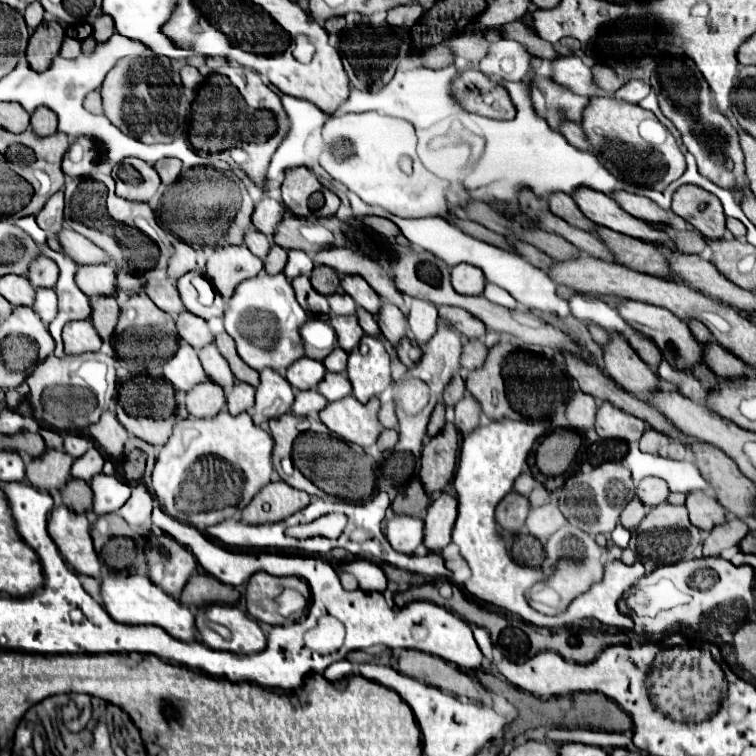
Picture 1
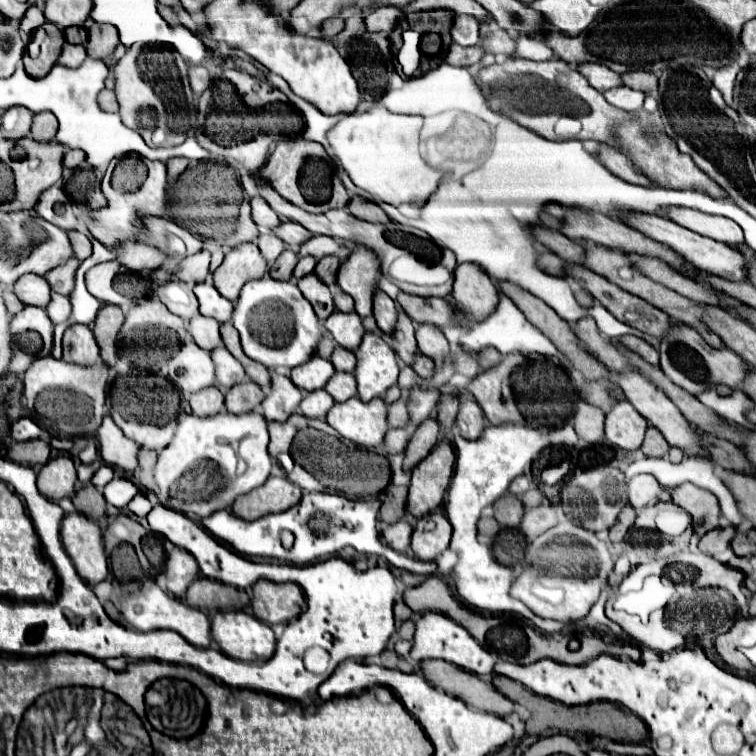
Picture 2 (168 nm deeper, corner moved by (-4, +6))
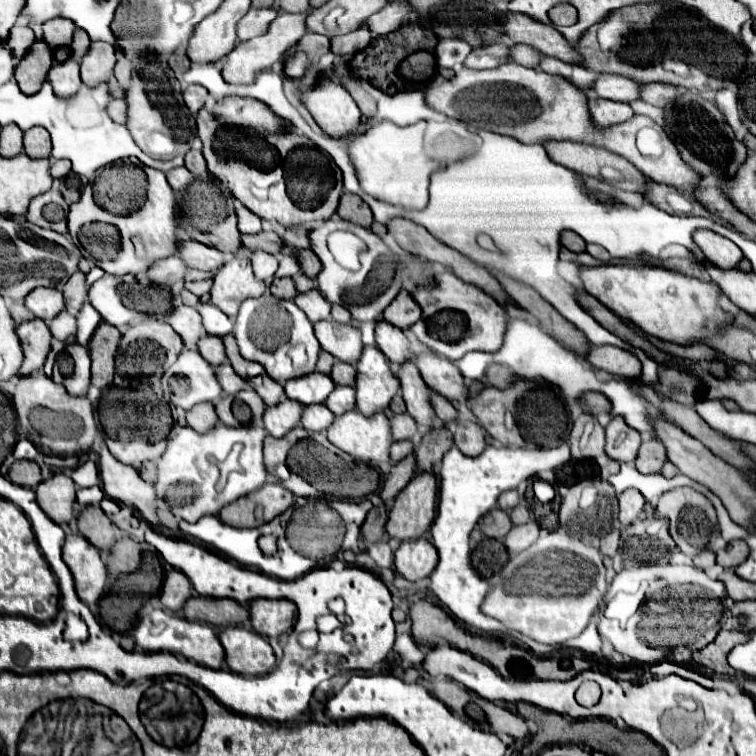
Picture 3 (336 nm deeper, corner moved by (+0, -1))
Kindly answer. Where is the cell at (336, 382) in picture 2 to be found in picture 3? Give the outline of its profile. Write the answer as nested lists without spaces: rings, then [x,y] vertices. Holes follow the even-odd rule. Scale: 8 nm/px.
[[[336,386],[334,392],[332,392],[332,394],[328,396],[328,400],[326,400],[326,406],[328,406],[336,416],[340,416],[340,414],[356,408],[354,394],[356,394],[356,392],[354,392],[354,388],[350,388],[350,386]]]

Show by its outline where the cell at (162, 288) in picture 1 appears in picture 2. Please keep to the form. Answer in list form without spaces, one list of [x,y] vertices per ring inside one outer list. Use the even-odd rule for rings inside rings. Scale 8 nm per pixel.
[[[168,281],[154,289],[158,299],[172,311],[174,315],[182,317],[184,321],[198,315],[198,299],[192,293],[192,287],[182,281]]]

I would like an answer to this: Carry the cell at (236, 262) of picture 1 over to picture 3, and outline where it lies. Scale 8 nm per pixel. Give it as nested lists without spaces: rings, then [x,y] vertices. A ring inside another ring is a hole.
[[[240,256],[226,262],[214,276],[214,286],[210,290],[210,302],[220,308],[226,316],[234,318],[240,304],[246,298],[262,296],[266,284],[256,280],[252,274],[250,258]]]

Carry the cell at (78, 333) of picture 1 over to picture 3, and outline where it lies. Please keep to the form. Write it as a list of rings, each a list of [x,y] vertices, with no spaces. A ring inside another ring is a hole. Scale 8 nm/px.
[[[70,344],[70,346],[66,346],[66,352],[74,360],[74,374],[68,376],[68,378],[60,378],[58,382],[64,384],[64,388],[70,396],[86,396],[88,386],[90,386],[90,356],[88,356],[88,350],[80,344]]]

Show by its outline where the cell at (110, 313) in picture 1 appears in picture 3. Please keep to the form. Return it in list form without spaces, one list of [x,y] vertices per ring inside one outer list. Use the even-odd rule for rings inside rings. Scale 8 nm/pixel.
[[[100,324],[90,340],[90,360],[92,360],[92,386],[104,390],[112,384],[114,358],[120,342],[120,332],[110,324]]]

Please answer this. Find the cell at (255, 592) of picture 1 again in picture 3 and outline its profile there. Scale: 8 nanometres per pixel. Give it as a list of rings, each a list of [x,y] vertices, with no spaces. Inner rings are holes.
[[[258,598],[248,604],[250,622],[256,634],[264,638],[278,638],[290,632],[296,620],[296,604],[290,600],[266,600]]]

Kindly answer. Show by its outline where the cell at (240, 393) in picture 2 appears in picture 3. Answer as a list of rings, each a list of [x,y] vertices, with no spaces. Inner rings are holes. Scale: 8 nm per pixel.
[[[224,396],[218,404],[216,404],[216,414],[218,418],[226,424],[226,426],[242,426],[234,414],[232,414],[232,402],[234,402],[234,396]]]

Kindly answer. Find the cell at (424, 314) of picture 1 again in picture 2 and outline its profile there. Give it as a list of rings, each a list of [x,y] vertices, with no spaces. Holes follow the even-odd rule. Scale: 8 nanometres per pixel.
[[[416,325],[416,341],[418,349],[434,361],[450,357],[450,347],[444,333],[432,325]]]

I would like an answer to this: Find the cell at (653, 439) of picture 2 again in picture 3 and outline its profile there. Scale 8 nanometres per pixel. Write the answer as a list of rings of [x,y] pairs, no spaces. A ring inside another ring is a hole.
[[[646,440],[640,446],[638,458],[636,458],[636,468],[642,474],[658,474],[666,460],[668,460],[666,448],[658,440]]]

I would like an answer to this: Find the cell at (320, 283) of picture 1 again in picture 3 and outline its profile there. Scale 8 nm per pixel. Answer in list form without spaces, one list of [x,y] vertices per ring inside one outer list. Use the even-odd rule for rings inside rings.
[[[304,248],[304,258],[300,258],[300,270],[310,278],[316,278],[316,274],[320,272],[320,260],[310,248]]]

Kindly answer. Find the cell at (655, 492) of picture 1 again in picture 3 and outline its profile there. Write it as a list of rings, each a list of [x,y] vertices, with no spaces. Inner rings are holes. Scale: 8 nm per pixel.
[[[626,490],[618,496],[620,502],[620,524],[626,526],[632,520],[636,520],[636,516],[642,512],[644,508],[644,496],[638,490]]]

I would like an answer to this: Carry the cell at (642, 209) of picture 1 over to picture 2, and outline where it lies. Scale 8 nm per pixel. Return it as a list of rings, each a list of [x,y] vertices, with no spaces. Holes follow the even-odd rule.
[[[668,207],[668,209],[664,209],[664,213],[674,223],[678,223],[690,231],[696,231],[704,237],[728,243],[730,247],[744,243],[744,231],[732,219],[706,215],[706,213],[700,213],[694,209],[686,209],[686,207]]]

